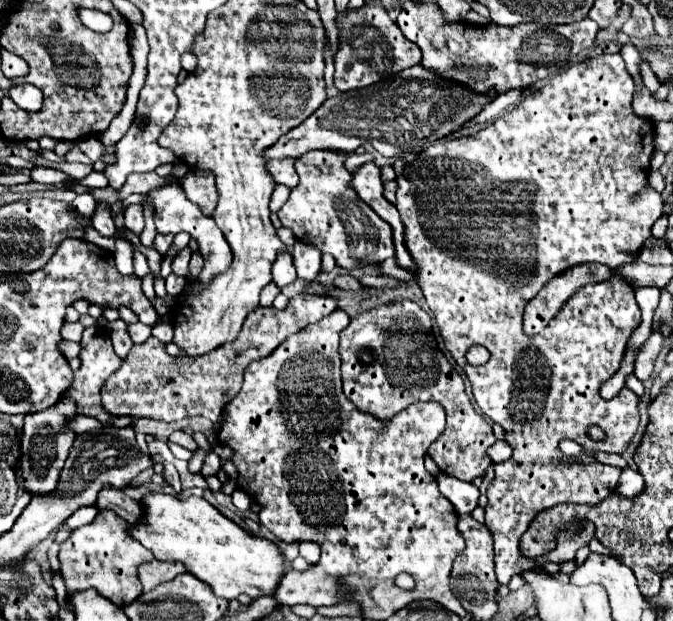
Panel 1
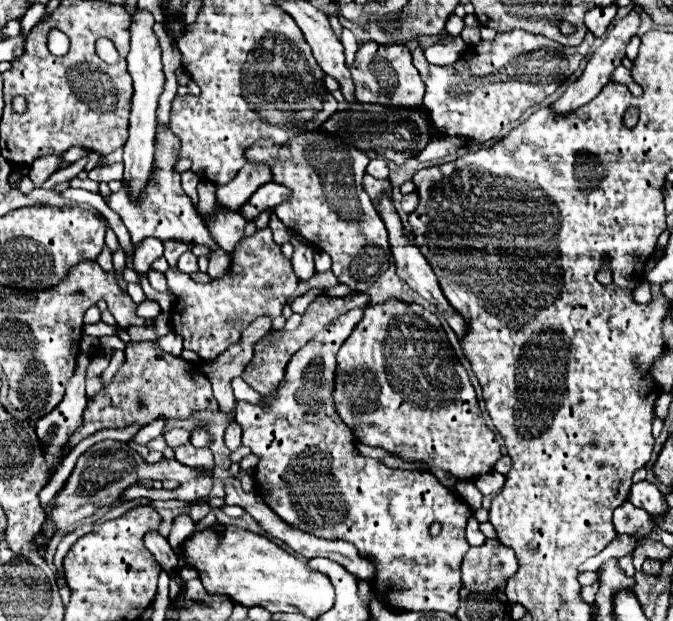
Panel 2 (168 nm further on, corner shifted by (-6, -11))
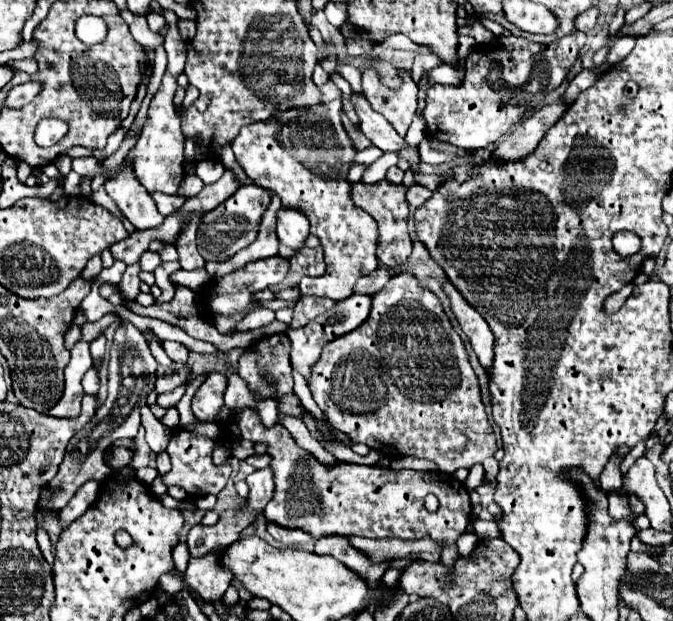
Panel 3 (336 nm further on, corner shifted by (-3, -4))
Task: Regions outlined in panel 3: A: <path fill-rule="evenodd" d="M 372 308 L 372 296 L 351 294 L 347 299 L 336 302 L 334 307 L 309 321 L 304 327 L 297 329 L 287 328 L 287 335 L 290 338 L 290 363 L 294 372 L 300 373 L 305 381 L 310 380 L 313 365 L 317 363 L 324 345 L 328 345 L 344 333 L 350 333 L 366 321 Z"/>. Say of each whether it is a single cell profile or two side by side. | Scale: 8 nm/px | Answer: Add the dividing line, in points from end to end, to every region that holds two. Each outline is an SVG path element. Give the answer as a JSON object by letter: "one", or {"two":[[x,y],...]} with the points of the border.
{"A":"one"}

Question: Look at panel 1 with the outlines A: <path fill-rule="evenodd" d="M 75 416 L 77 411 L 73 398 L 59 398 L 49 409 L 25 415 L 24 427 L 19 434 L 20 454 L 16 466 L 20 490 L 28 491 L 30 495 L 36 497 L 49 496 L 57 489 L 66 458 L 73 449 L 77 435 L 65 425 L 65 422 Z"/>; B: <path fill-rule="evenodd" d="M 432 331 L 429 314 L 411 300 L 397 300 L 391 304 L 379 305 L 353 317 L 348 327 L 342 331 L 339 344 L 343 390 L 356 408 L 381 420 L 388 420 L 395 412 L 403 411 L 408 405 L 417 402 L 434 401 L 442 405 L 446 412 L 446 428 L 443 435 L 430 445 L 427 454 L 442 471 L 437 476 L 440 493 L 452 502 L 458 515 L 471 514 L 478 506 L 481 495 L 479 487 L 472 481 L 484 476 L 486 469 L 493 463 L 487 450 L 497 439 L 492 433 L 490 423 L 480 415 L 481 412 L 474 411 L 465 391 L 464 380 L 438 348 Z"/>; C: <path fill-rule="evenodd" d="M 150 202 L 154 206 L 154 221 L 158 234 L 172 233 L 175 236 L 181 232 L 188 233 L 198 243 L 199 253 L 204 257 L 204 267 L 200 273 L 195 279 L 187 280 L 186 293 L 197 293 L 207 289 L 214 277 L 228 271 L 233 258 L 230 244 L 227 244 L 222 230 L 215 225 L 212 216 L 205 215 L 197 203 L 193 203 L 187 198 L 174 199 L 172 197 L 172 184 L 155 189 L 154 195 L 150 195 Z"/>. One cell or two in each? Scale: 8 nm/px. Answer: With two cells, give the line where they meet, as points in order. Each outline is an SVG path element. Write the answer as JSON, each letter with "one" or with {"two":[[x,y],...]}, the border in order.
{"A":"one","B":{"two":[[441,472],[450,474],[460,480],[471,482]]},"C":"one"}

